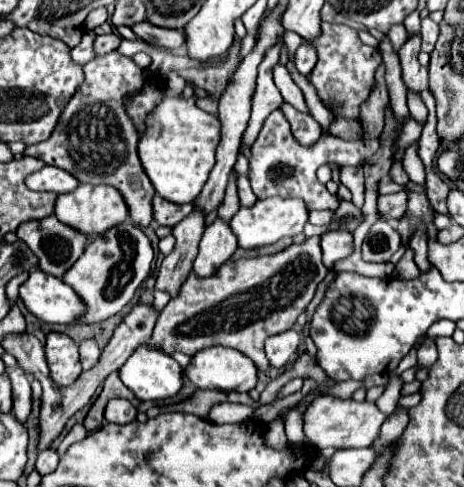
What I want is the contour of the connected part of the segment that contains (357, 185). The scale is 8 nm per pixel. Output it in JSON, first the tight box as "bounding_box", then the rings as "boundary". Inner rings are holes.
{"bounding_box":[338,166,364,208],"boundary":[[[338,166],[340,182],[352,192],[352,202],[359,208],[364,204],[364,172],[361,166]]]}

